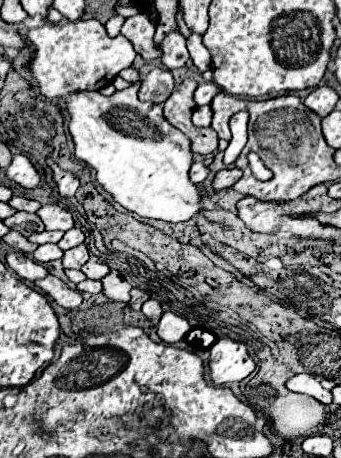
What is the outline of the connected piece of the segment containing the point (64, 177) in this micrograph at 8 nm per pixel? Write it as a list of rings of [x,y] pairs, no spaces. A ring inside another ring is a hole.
[[[49,160],[47,164],[49,164],[51,170],[53,170],[53,180],[55,180],[55,184],[59,186],[59,194],[61,194],[63,198],[73,198],[75,192],[77,192],[77,188],[79,188],[79,180],[77,180],[71,172],[61,170],[53,160]]]

